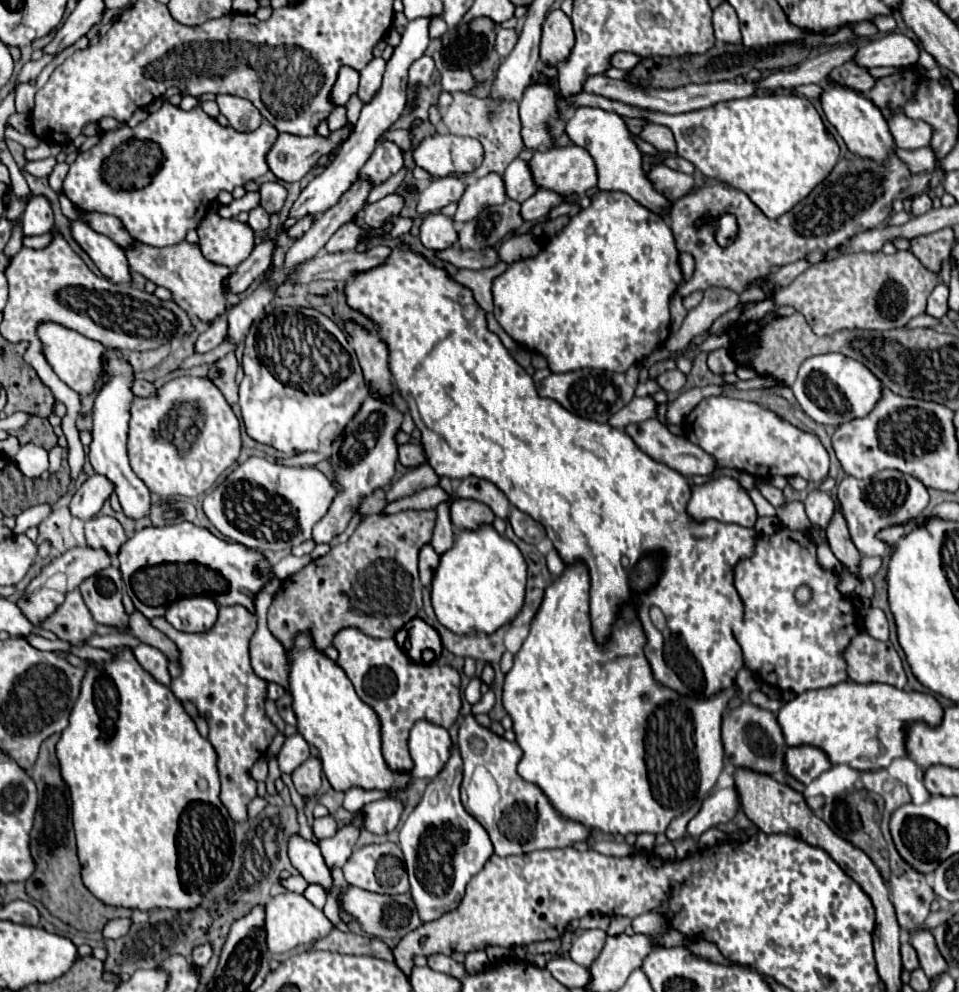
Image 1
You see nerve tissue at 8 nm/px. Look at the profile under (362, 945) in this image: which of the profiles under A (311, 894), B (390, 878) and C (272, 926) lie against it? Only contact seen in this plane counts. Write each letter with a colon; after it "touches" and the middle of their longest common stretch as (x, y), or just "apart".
A: apart
B: apart
C: touches (321, 938)

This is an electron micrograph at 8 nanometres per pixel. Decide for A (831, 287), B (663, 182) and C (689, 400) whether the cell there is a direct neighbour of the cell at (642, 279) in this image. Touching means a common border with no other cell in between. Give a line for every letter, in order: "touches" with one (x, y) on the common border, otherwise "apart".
A: apart
B: apart
C: apart

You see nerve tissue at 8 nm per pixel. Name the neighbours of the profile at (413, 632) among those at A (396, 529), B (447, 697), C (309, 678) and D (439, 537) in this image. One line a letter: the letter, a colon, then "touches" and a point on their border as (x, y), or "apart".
A: touches (404, 625)
B: touches (411, 659)
C: apart
D: apart

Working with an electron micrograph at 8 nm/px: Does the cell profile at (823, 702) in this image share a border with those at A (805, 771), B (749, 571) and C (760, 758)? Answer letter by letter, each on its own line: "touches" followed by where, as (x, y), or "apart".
A: touches (814, 746)
B: touches (821, 687)
C: touches (781, 729)

